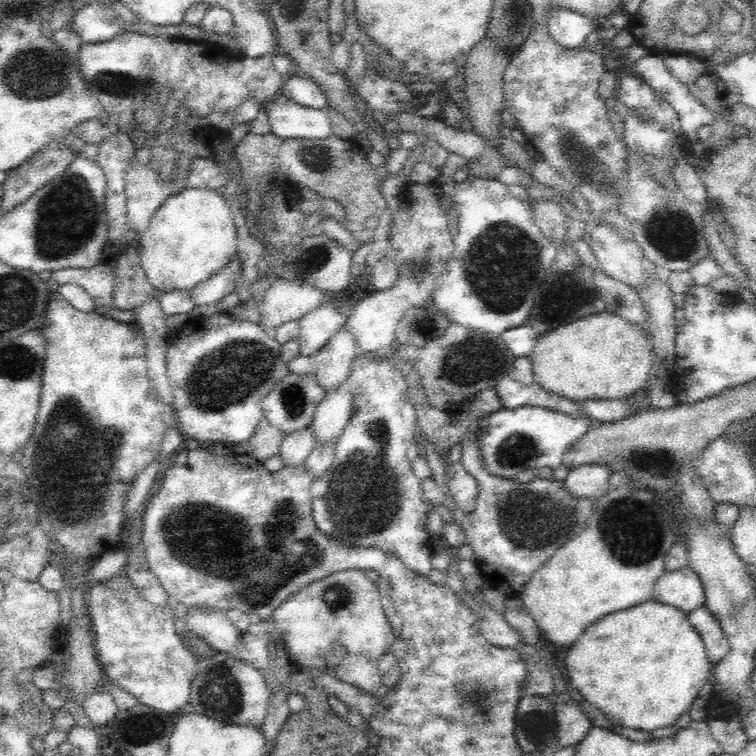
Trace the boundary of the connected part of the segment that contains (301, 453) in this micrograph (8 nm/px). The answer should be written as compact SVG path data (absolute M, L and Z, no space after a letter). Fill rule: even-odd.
M308 426L308 428L302 428L298 432L287 434L281 442L277 455L285 467L291 466L294 468L294 466L304 464L304 461L316 444L312 429Z

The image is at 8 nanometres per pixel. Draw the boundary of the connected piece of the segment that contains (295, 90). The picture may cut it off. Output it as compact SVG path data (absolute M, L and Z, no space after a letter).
M293 72L285 78L280 92L296 104L316 110L325 110L329 104L322 89L313 81Z

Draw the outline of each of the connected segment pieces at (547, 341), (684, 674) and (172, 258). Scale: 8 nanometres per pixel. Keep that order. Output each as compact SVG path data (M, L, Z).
M608 311L584 316L542 334L530 359L533 379L540 388L578 402L629 397L636 390L646 388L655 362L648 335Z
M653 599L648 600L648 602L644 604L638 604L638 606L626 608L625 611L614 612L614 614L604 616L604 618L590 624L582 633L582 636L577 638L568 647L564 664L566 664L566 672L568 672L571 686L575 690L580 691L580 694L586 698L587 702L592 702L594 707L597 707L603 716L606 716L612 724L620 724L620 726L634 728L634 730L646 730L646 732L654 732L654 730L664 728L664 726L670 728L670 726L676 725L678 718L691 710L692 703L698 698L700 688L702 688L706 682L712 680L712 670L715 666L715 663L708 658L702 637L694 630L687 613L673 606L656 602Z
M186 188L168 196L139 238L142 269L154 289L190 291L226 267L237 253L237 227L225 197L209 188Z

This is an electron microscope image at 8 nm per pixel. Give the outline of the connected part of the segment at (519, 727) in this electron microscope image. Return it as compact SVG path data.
M523 696L515 716L515 738L523 750L561 750L556 737L556 714L547 697Z

